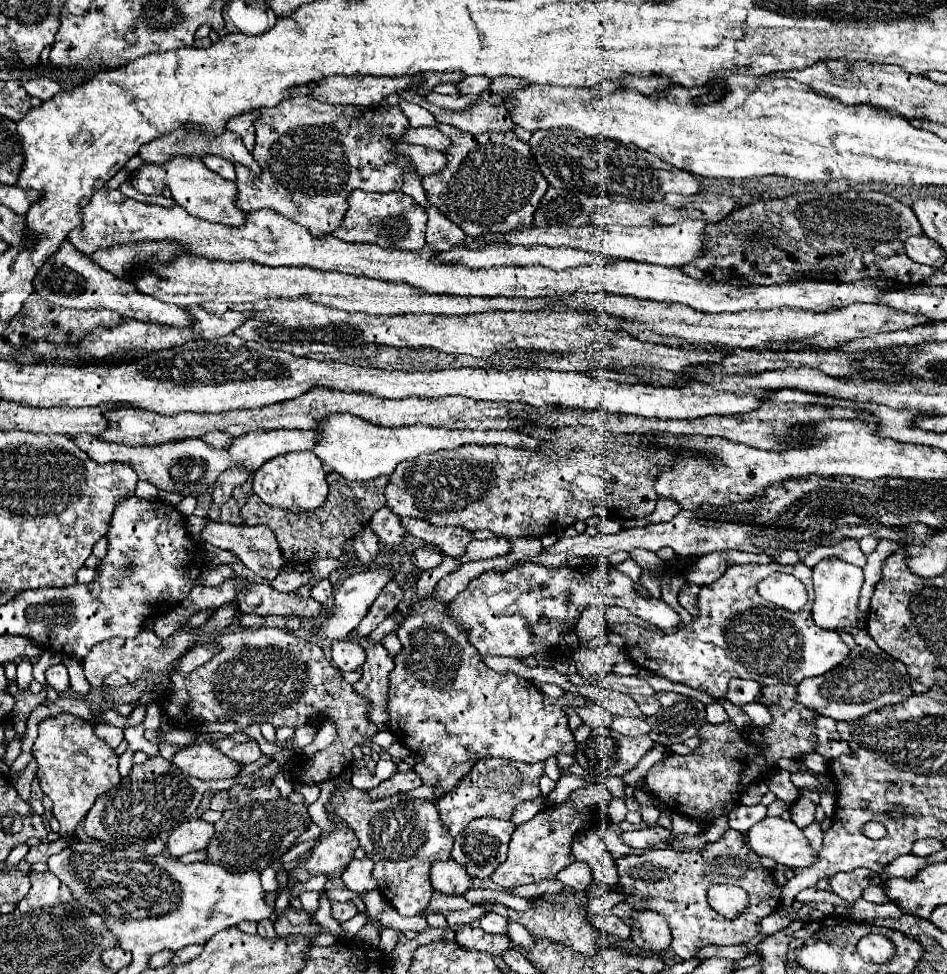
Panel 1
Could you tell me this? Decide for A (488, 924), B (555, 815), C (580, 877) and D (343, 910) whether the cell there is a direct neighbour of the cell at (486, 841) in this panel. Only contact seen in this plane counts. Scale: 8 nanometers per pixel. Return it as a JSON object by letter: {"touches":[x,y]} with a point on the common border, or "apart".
{"A":"apart","B":{"touches":[506,853]},"C":"apart","D":"apart"}

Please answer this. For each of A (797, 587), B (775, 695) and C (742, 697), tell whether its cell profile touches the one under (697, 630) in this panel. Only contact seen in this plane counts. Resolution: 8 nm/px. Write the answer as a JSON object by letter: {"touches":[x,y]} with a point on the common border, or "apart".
{"A":{"touches":[777,604]},"B":{"touches":[779,684]},"C":{"touches":[740,678]}}

